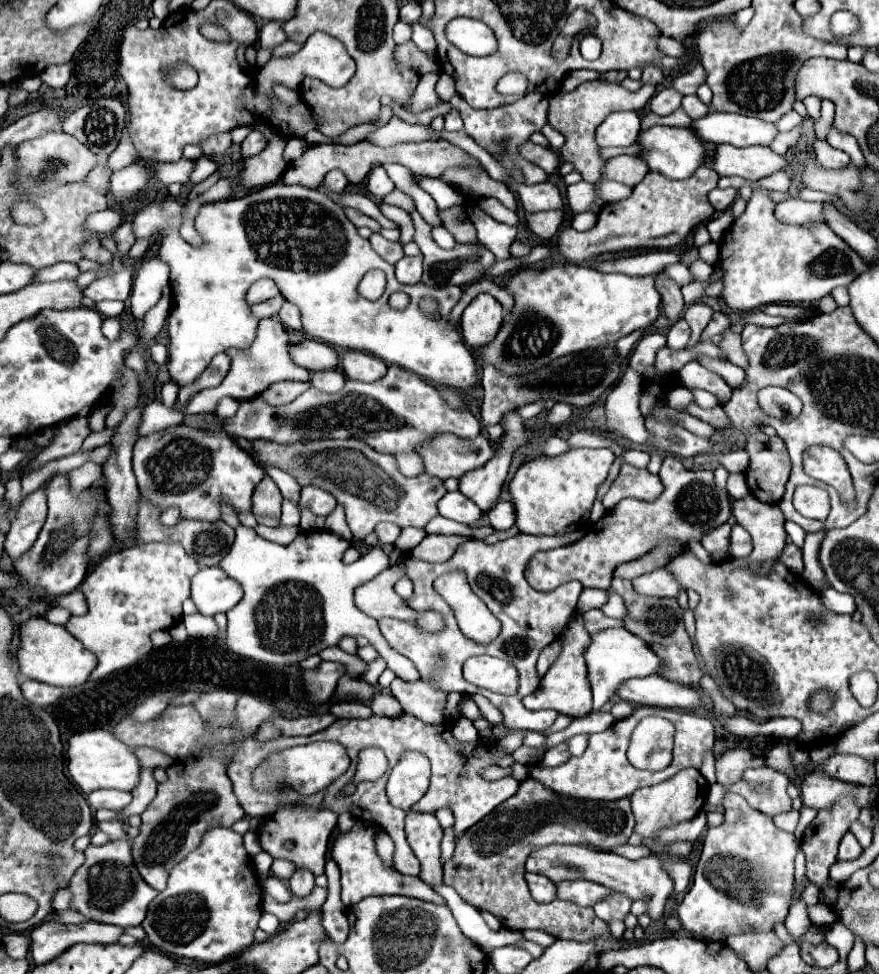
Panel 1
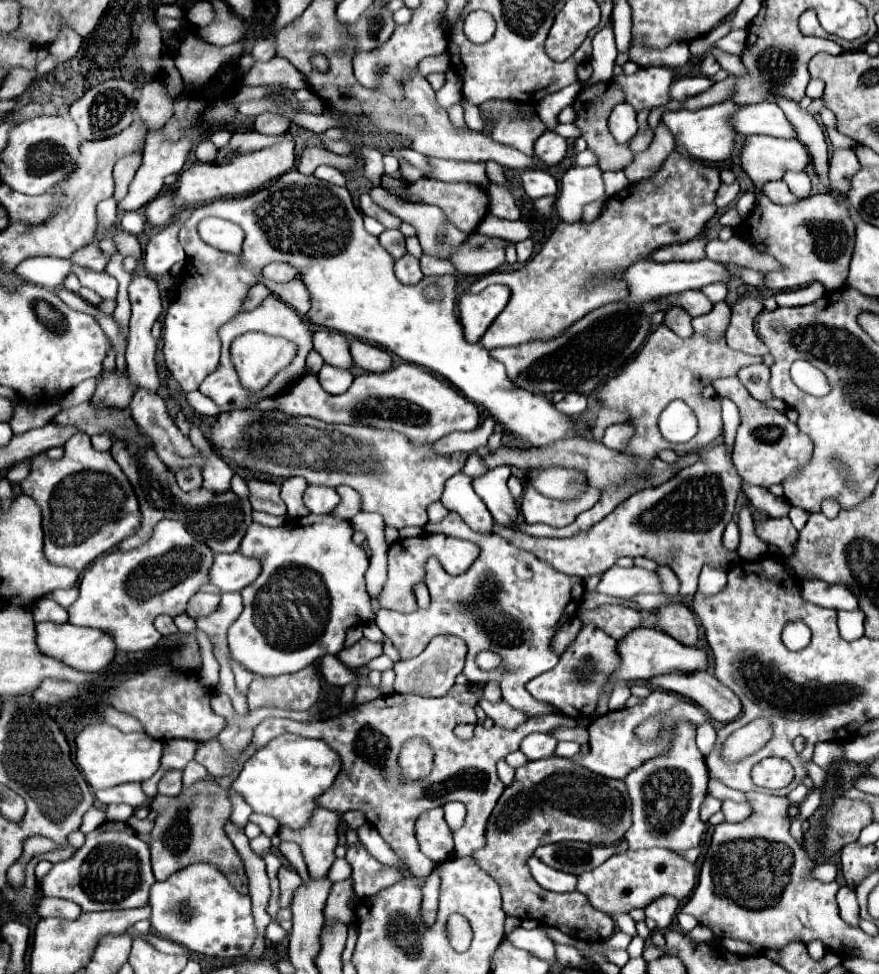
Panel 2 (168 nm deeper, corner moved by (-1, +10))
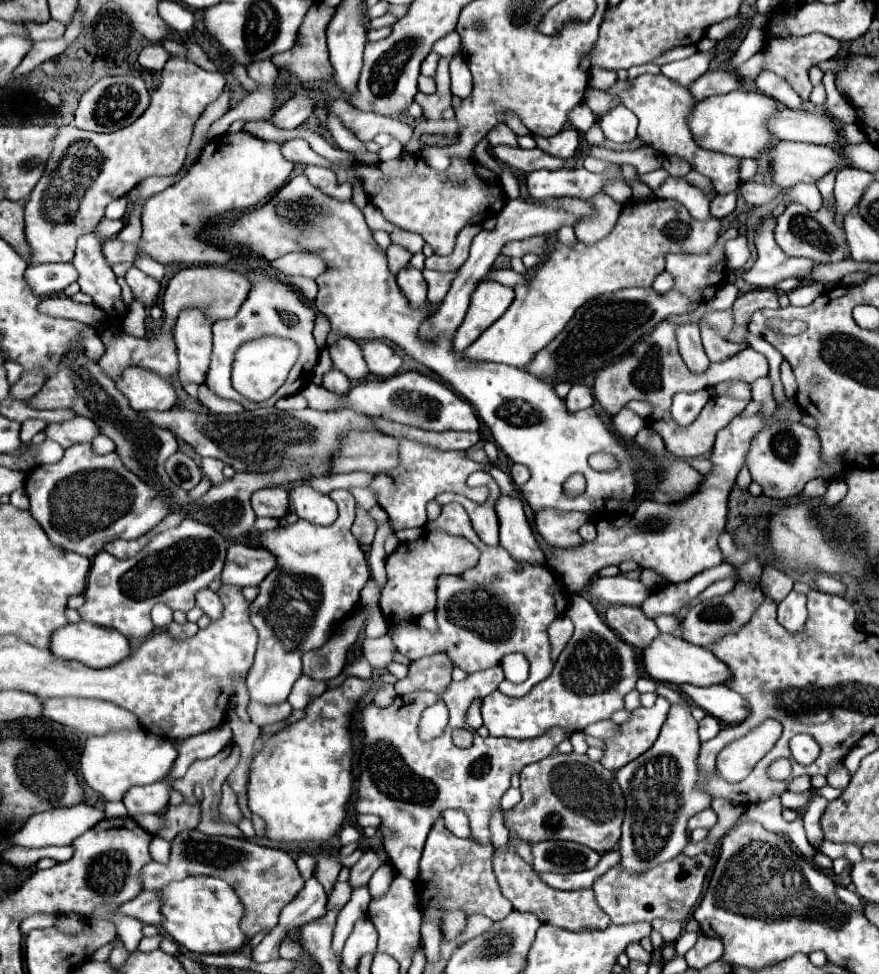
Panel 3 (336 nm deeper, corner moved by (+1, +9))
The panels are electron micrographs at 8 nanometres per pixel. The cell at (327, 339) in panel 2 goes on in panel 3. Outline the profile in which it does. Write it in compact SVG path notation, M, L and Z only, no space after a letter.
M340 339L336 347L332 347L330 357L334 361L334 367L340 369L350 381L364 381L370 375L362 347L352 339Z

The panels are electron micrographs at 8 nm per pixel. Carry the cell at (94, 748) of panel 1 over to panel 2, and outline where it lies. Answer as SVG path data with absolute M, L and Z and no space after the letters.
M100 722L82 728L76 736L76 762L92 788L110 788L124 782L148 780L156 770L162 754L162 742L150 738L144 732L122 734L118 728Z

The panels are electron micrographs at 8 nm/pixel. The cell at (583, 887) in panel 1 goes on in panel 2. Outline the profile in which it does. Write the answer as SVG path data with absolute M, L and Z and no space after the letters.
M664 848L650 850L626 850L626 854L614 854L596 870L584 872L578 876L576 890L584 894L590 904L612 916L616 912L630 912L632 908L642 908L642 876L648 876L650 882L644 882L644 906L662 894L676 898L688 898L697 882L697 869L694 864L682 860L676 852Z

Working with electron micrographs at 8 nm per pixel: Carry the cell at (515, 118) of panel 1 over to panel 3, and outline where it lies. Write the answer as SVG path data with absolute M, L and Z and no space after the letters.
M500 123L492 131L488 131L486 139L488 139L490 147L494 147L494 145L510 145L510 147L516 147L518 145L514 131L508 125L504 125L504 123Z

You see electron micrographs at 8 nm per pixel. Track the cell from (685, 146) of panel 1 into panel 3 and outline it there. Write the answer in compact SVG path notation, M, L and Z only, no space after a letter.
M732 91L726 95L716 95L702 99L696 107L696 111L690 117L690 131L700 143L700 147L710 151L720 151L726 155L736 157L758 157L764 151L768 151L772 133L768 129L768 121L780 111L780 105L776 99L760 93L760 91Z

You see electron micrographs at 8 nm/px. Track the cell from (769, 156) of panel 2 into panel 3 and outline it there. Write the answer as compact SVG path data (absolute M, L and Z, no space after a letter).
M780 141L770 149L770 157L774 183L782 189L790 189L798 183L816 183L826 173L848 167L840 151L824 145Z

